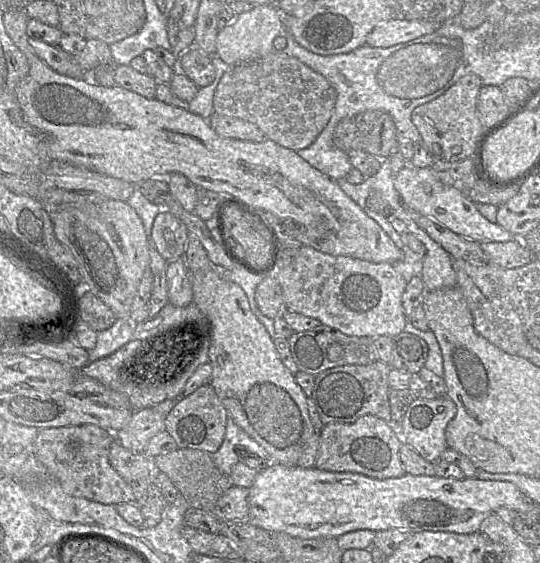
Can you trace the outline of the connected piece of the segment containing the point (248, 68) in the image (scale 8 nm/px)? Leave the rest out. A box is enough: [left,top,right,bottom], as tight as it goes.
[213,50,336,151]

